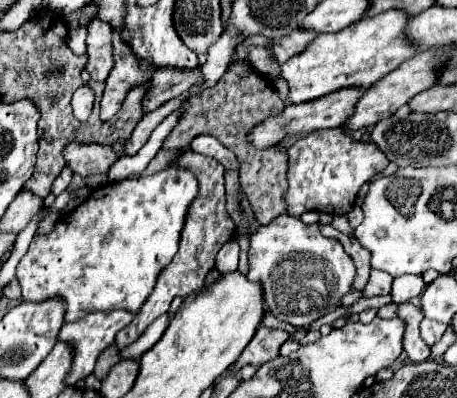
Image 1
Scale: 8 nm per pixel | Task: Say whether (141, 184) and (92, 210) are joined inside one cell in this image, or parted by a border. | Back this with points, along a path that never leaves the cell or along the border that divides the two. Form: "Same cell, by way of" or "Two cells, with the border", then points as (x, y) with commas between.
Same cell, by way of (115, 197)

